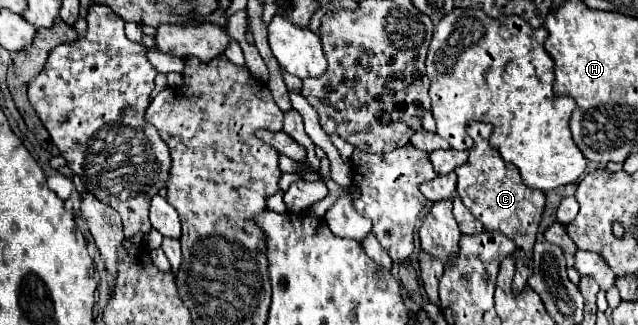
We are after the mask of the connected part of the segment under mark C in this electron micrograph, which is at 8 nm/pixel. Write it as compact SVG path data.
M471 122L467 126L467 134L475 140L475 148L469 150L467 164L457 168L457 194L463 200L463 204L483 222L485 230L501 232L517 244L517 252L513 256L517 262L513 288L515 292L519 292L527 286L527 278L531 274L529 264L537 236L537 224L545 208L545 194L541 190L531 190L523 184L519 170L513 164L507 164L499 156L497 148L489 144L491 132L493 132L491 124Z

